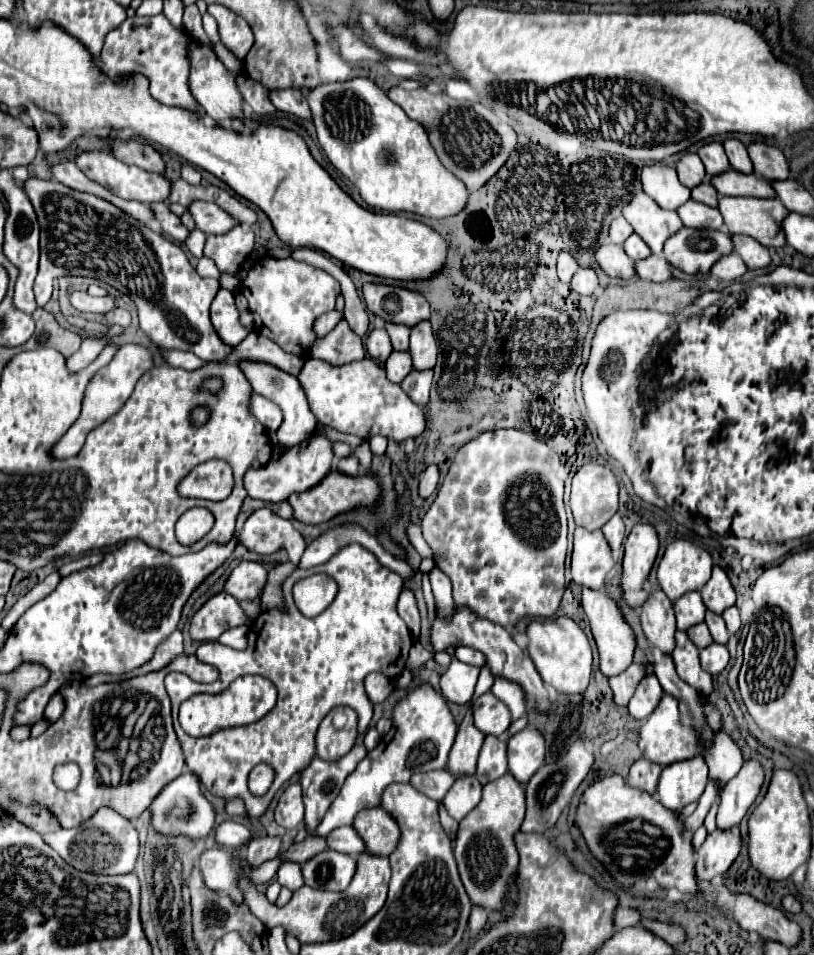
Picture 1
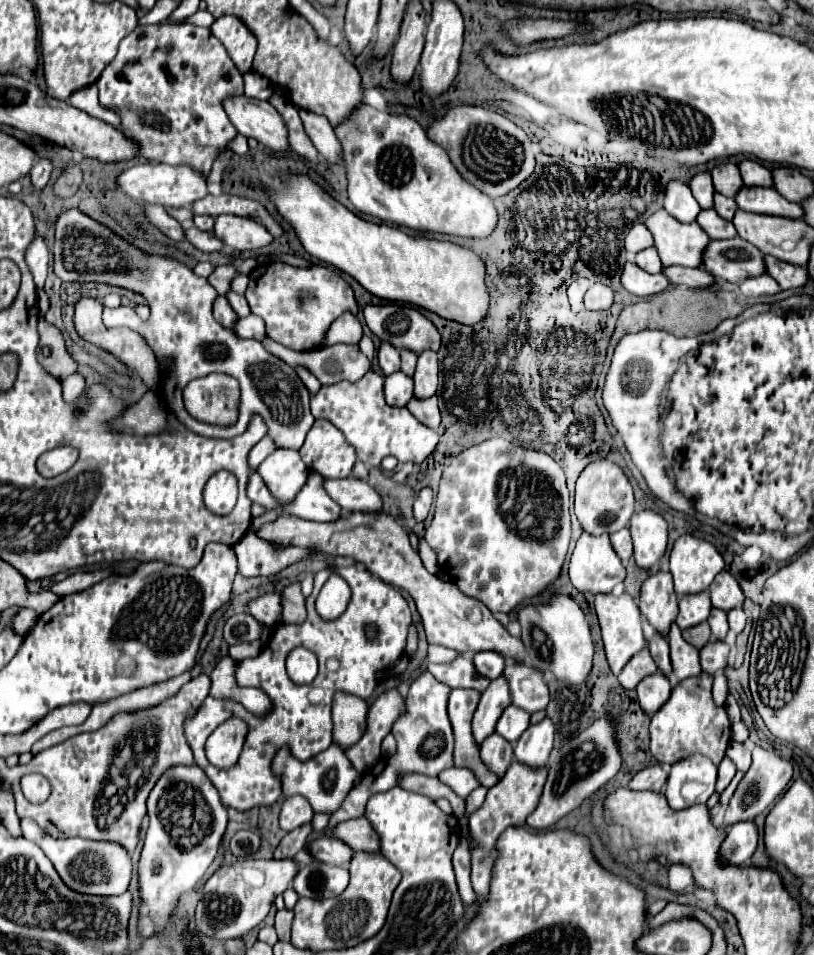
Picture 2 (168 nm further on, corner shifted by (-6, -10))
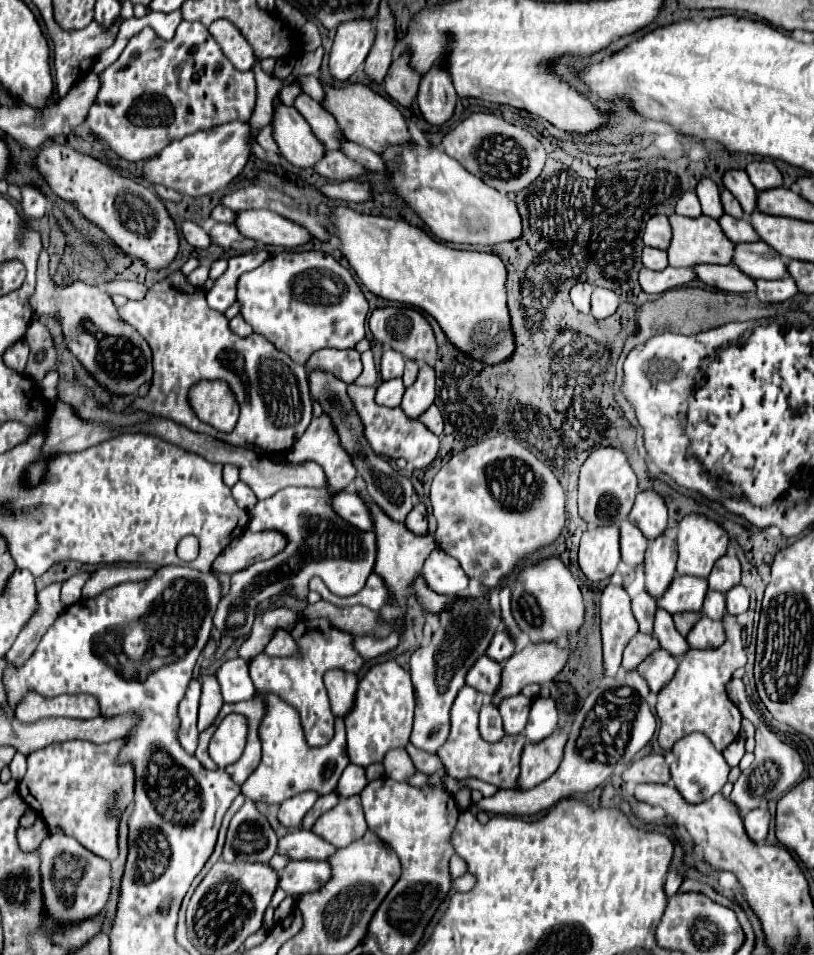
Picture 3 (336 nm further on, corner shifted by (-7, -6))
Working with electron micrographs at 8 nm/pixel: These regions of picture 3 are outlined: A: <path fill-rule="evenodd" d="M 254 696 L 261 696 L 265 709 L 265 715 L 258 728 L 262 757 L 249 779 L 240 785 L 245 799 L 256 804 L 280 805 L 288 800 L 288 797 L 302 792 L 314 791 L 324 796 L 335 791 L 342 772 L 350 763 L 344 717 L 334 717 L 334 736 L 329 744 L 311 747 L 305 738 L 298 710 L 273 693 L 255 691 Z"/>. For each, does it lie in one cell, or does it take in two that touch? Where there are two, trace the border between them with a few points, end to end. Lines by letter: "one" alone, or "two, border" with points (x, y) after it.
A: one

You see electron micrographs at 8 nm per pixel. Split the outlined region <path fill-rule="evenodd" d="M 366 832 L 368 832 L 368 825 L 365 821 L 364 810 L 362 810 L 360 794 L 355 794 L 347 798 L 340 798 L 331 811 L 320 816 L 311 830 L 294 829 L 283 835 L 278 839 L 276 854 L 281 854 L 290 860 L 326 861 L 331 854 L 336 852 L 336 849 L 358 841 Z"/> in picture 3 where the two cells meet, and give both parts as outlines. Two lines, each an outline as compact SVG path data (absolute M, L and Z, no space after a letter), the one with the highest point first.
M360 794L340 798L331 811L323 813L310 832L336 849L349 846L368 832Z
M305 829L290 830L278 839L276 854L281 854L290 860L318 860L326 861L336 848L320 836Z

